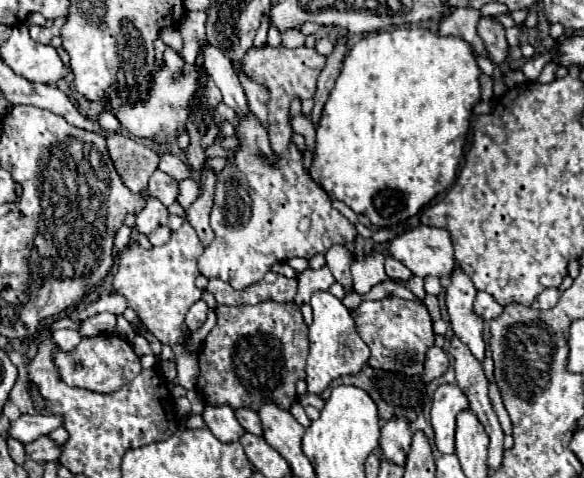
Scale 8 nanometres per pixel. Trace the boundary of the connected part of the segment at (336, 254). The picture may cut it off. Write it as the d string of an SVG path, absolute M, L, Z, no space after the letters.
M333 245L327 253L327 267L333 273L335 281L341 283L345 287L345 291L353 291L351 287L351 263L353 263L353 255L349 253L349 249L345 245Z

